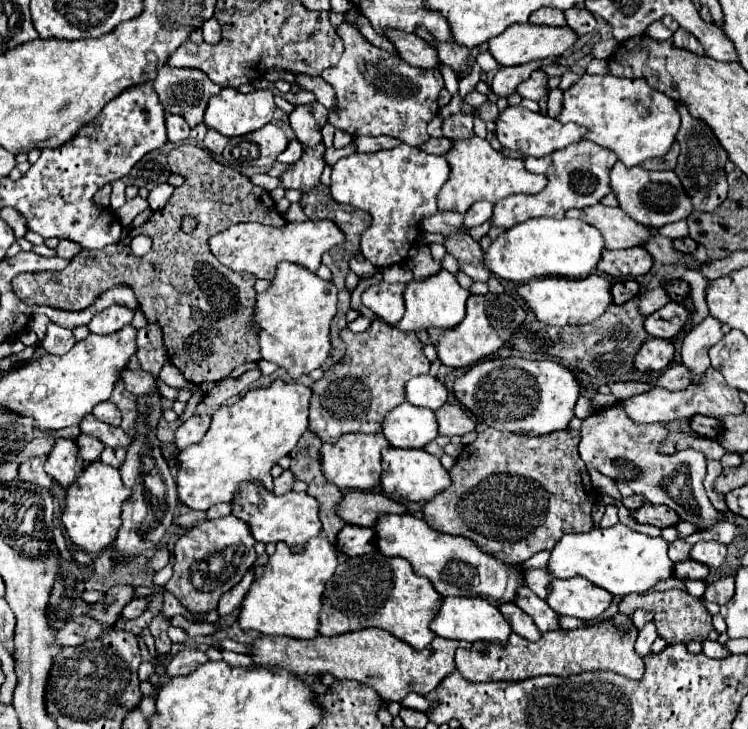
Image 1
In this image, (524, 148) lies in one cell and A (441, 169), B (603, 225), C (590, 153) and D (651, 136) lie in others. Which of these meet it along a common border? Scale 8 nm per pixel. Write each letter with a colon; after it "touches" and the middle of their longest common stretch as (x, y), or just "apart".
A: apart
B: apart
C: touches (556, 151)
D: touches (576, 124)

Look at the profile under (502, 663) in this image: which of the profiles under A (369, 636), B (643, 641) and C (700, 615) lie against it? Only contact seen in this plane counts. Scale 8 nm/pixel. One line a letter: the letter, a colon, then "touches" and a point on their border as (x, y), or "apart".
A: touches (458, 650)
B: touches (634, 646)
C: touches (625, 613)

